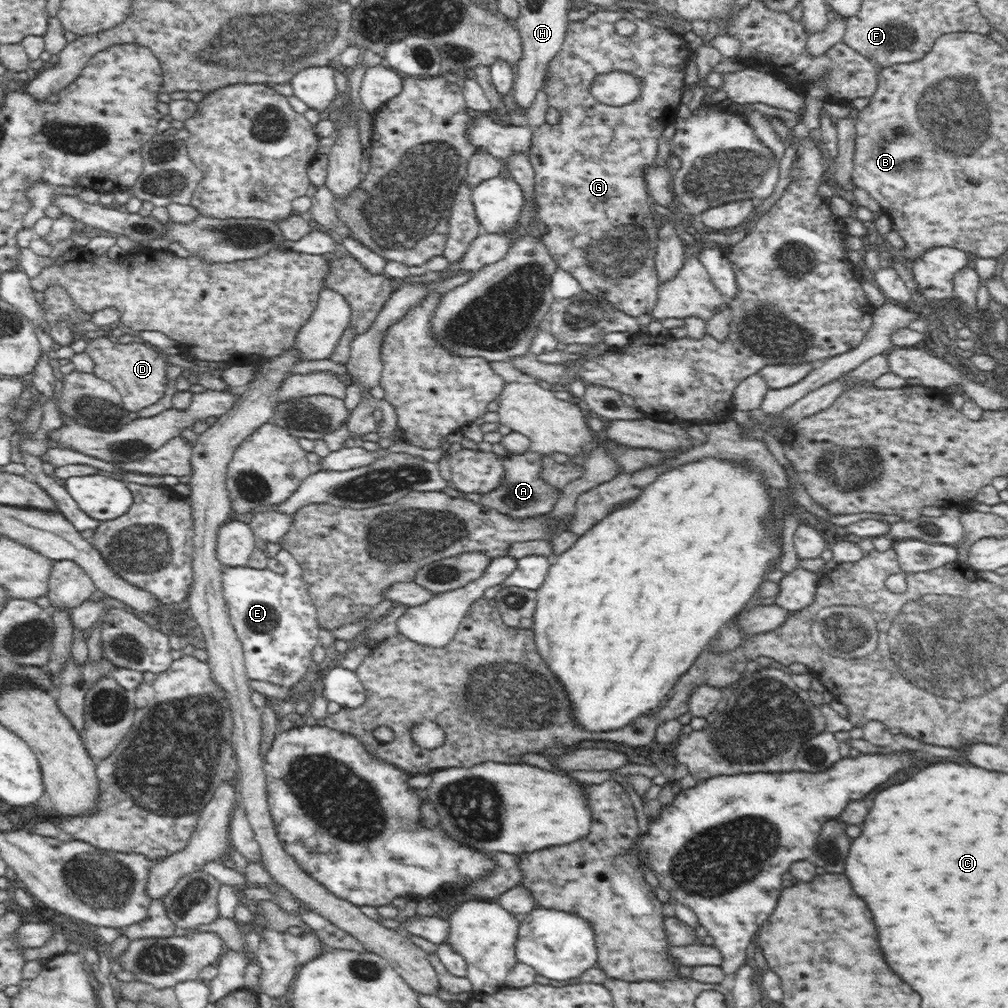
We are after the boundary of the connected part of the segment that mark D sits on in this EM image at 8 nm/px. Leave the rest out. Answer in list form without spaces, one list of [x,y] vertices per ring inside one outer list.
[[[90,335],[85,353],[94,363],[94,375],[113,386],[126,412],[138,412],[164,398],[168,388],[166,361],[140,339],[120,344],[109,335],[101,338]]]

